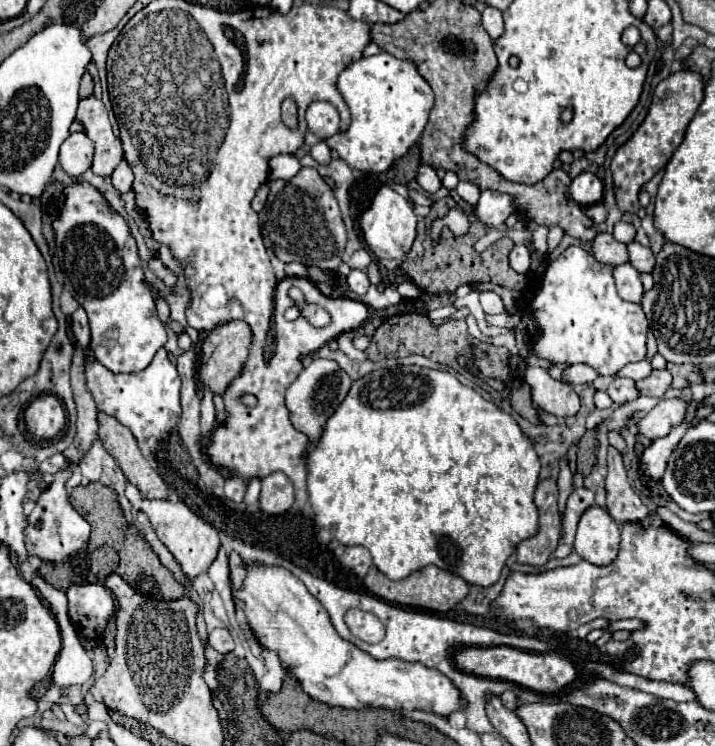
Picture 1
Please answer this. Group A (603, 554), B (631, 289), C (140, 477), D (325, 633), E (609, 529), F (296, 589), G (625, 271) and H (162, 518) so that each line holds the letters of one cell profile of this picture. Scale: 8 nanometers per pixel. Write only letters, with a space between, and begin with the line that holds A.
A E
B G
C
D F
H

